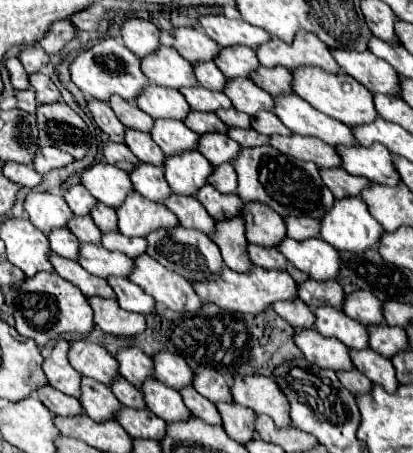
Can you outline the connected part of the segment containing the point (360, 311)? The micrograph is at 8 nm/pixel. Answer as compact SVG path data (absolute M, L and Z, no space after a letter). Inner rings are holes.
M364 290L346 294L342 312L346 312L350 318L356 318L364 326L384 320L384 316L380 316L380 300L376 300L372 292L364 292Z

